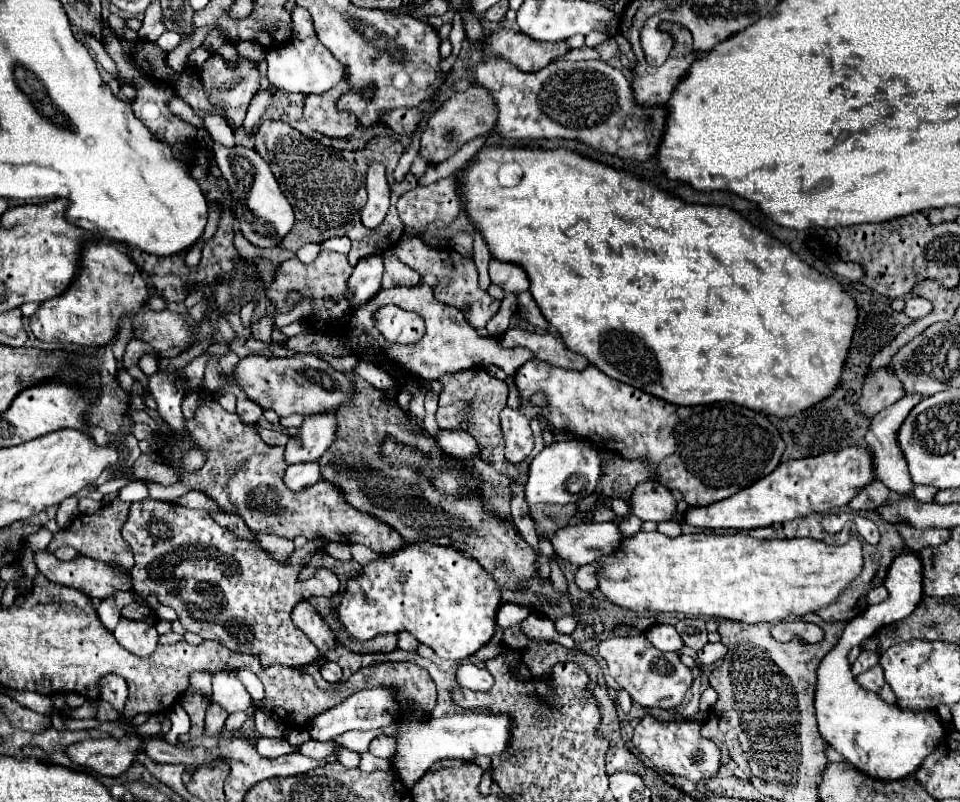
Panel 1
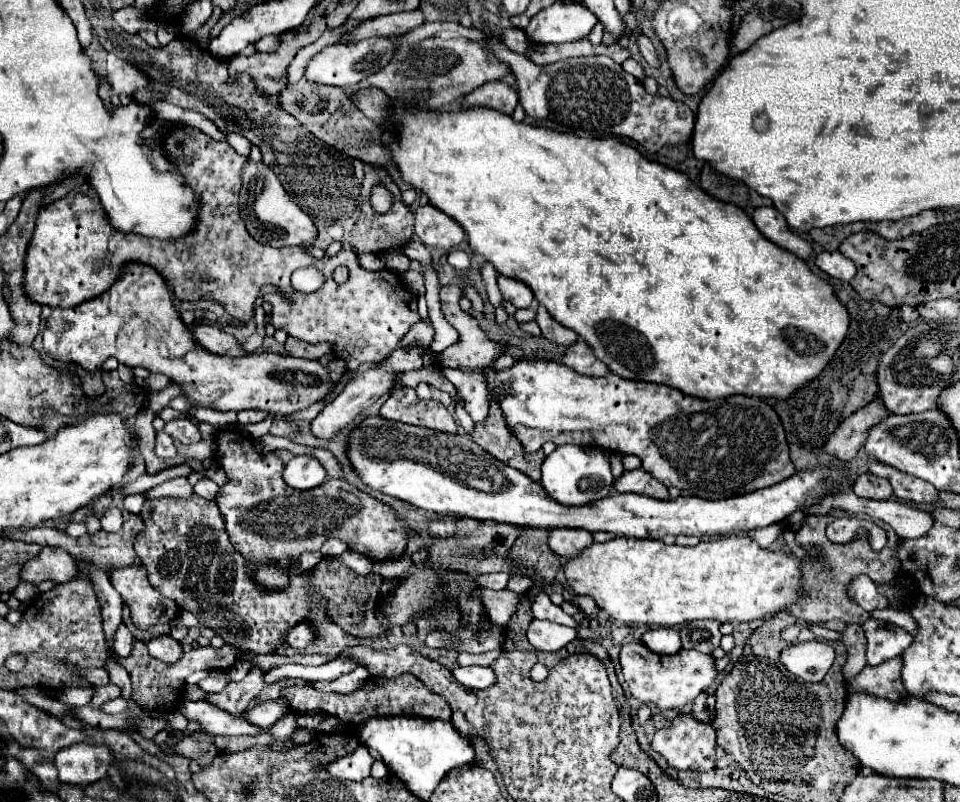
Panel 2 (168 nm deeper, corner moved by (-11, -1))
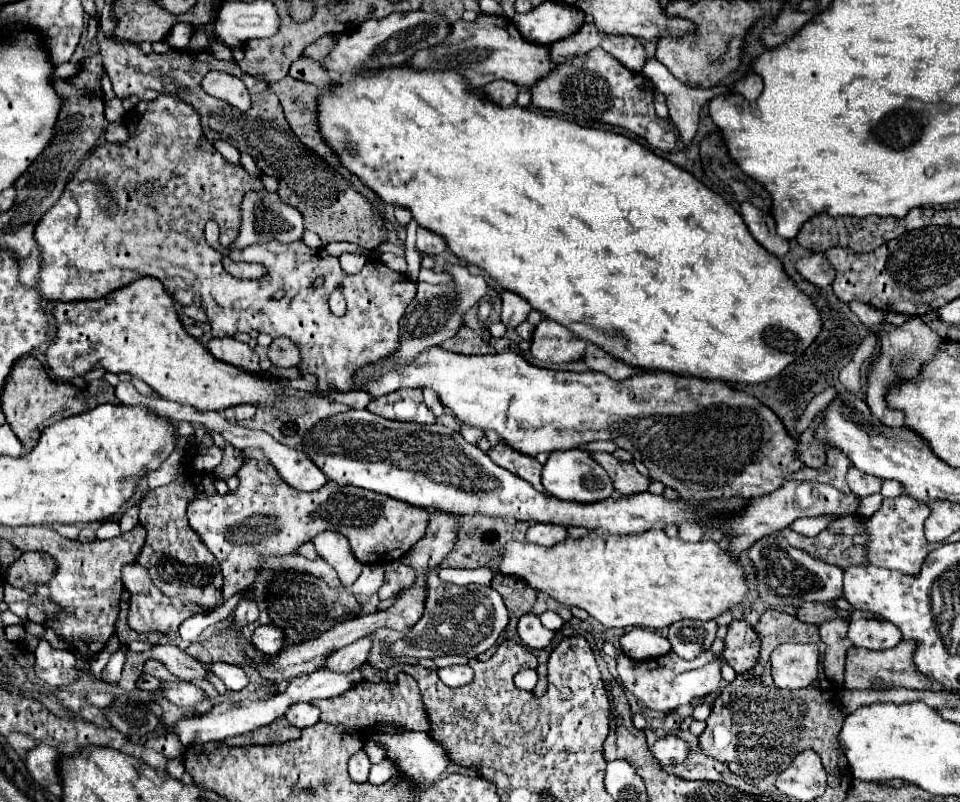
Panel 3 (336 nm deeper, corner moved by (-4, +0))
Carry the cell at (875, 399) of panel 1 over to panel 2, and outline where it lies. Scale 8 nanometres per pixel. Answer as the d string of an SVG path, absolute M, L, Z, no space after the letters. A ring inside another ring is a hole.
M882 402L866 404L862 410L854 412L834 430L834 434L824 444L824 452L838 458L844 464L850 464L866 440L868 428L884 420L888 414L890 412L882 406Z

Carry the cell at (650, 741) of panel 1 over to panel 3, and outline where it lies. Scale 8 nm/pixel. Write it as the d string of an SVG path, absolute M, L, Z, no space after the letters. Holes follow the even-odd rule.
M665 735L659 737L651 749L653 757L661 763L661 765L675 765L675 763L683 763L689 755L691 747L685 739L677 737L677 735Z

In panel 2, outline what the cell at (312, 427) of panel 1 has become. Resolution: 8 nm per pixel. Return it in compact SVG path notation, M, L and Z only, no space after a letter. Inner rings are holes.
M420 320L420 322L416 322L416 324L408 330L408 334L400 340L400 344L396 346L396 350L392 350L392 352L390 352L380 364L376 364L374 368L356 374L356 376L346 384L346 388L314 418L314 422L312 422L312 432L314 432L314 436L318 436L318 438L322 438L322 440L330 440L338 430L342 430L346 424L350 424L350 422L362 412L362 408L368 408L368 406L374 404L380 396L384 396L384 394L392 388L392 384L394 384L394 380L396 380L398 374L402 374L402 372L412 372L412 370L420 370L420 368L422 368L422 354L420 354L420 350L422 350L422 348L424 348L424 350L430 348L432 340L434 340L434 326L432 326L432 322L430 322L430 320Z

